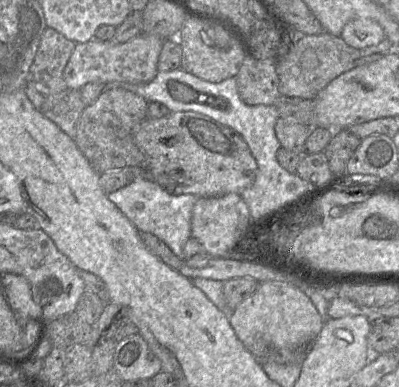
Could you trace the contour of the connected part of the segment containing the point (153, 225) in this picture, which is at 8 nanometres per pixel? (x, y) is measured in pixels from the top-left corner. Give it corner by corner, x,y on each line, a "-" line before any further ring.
144,175
131,184
108,195
108,199
132,222
140,232
147,232
162,240
172,252
183,258
183,250
191,235
192,210
198,197
192,194
174,195
153,179

